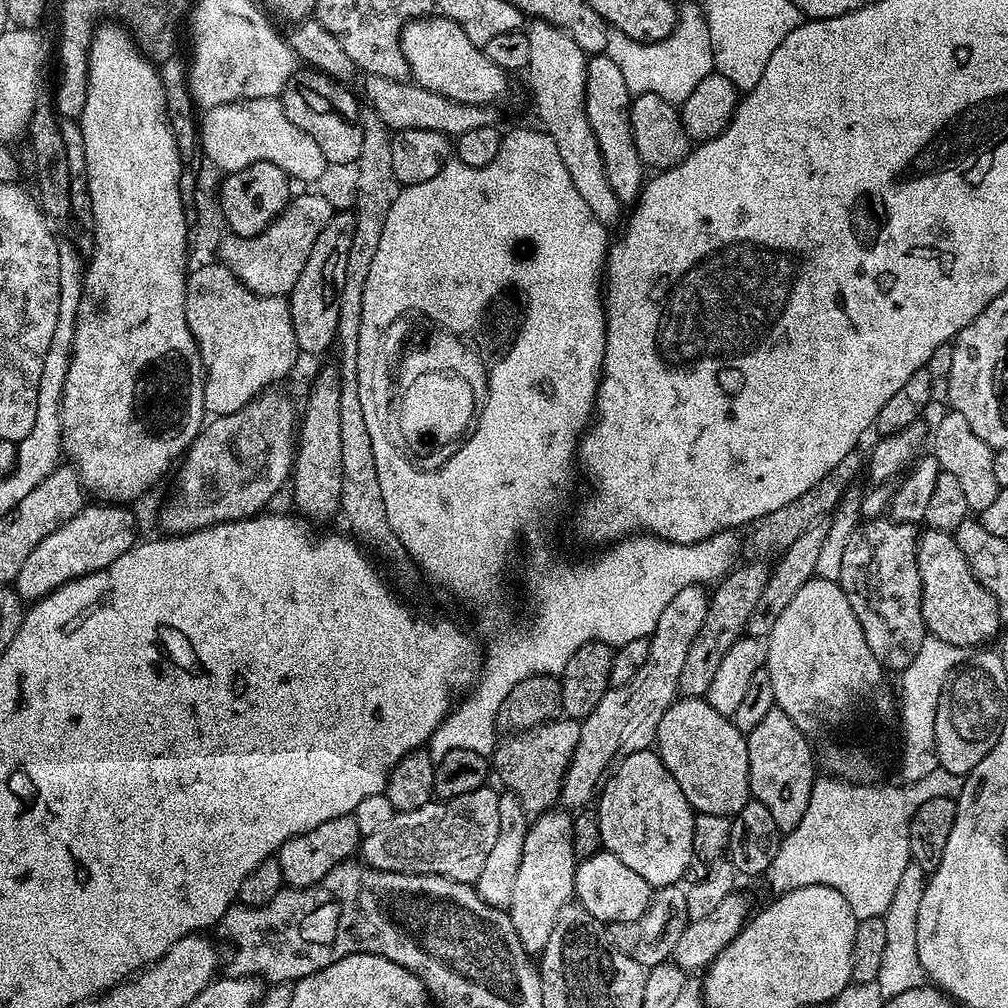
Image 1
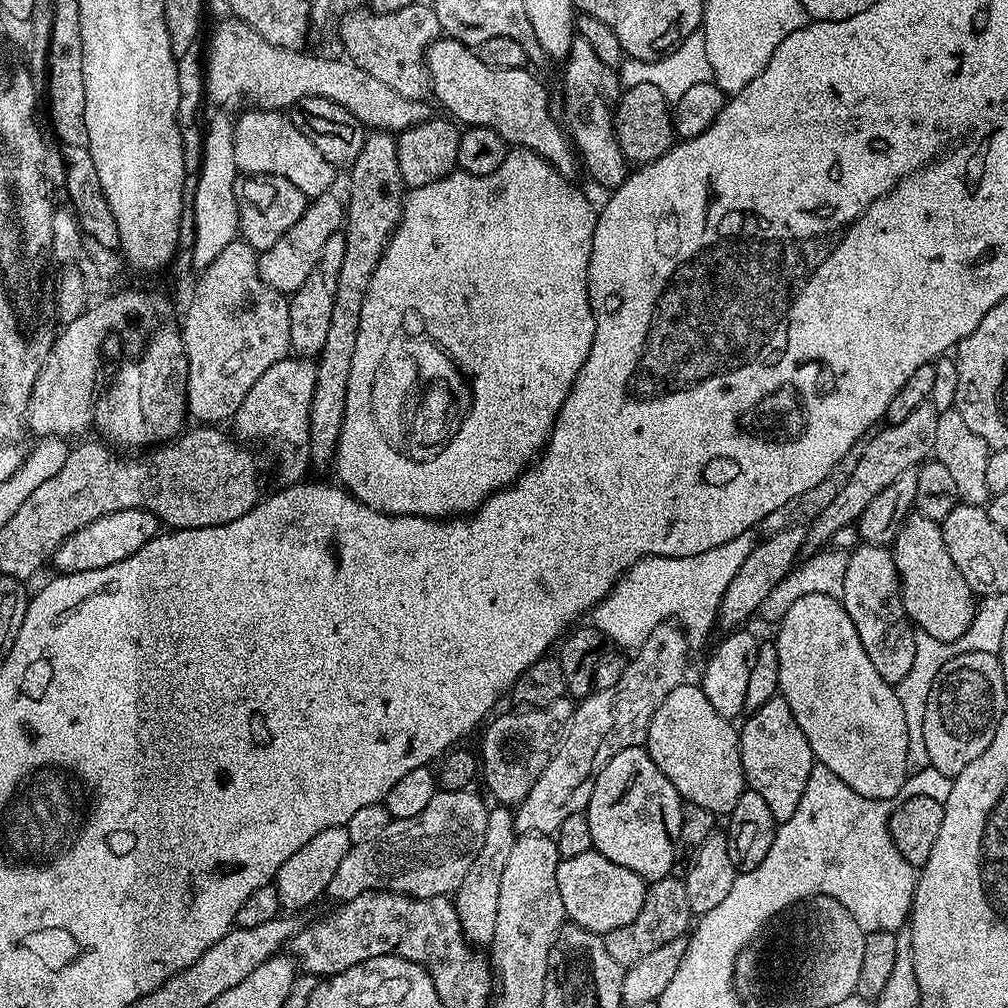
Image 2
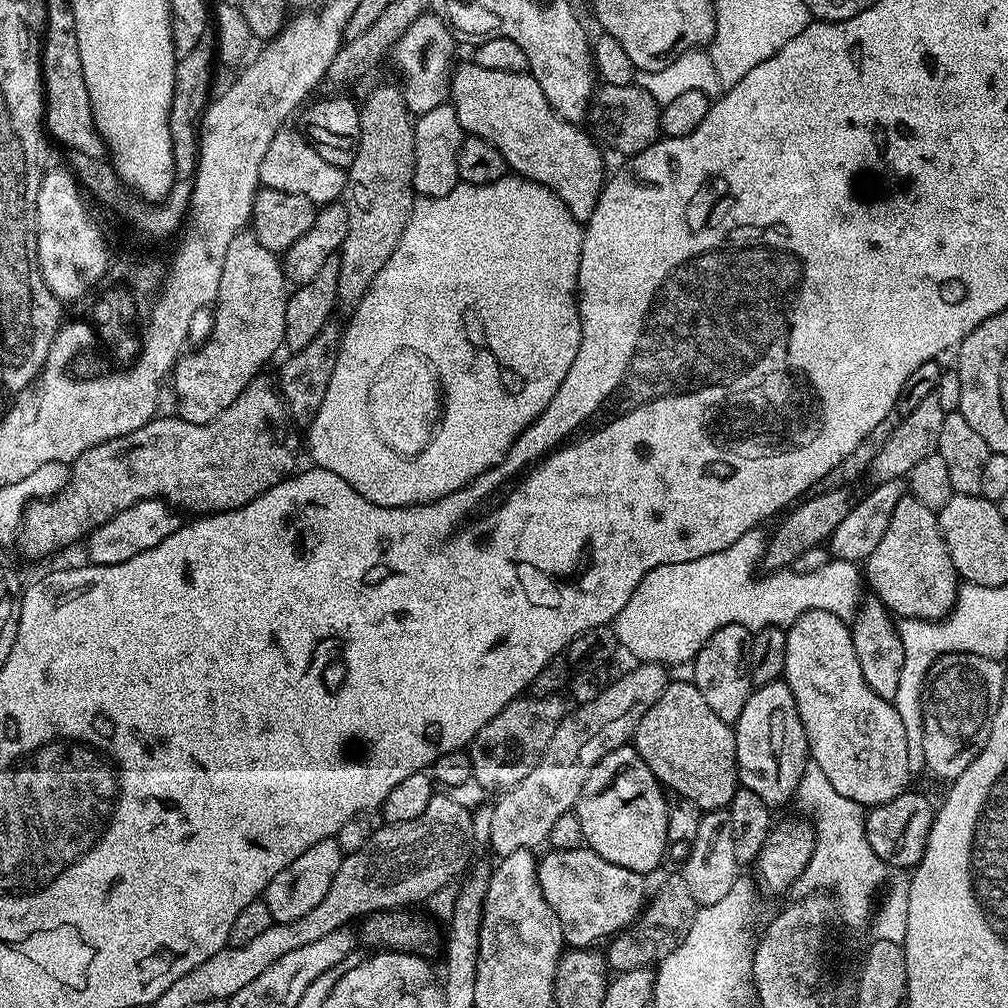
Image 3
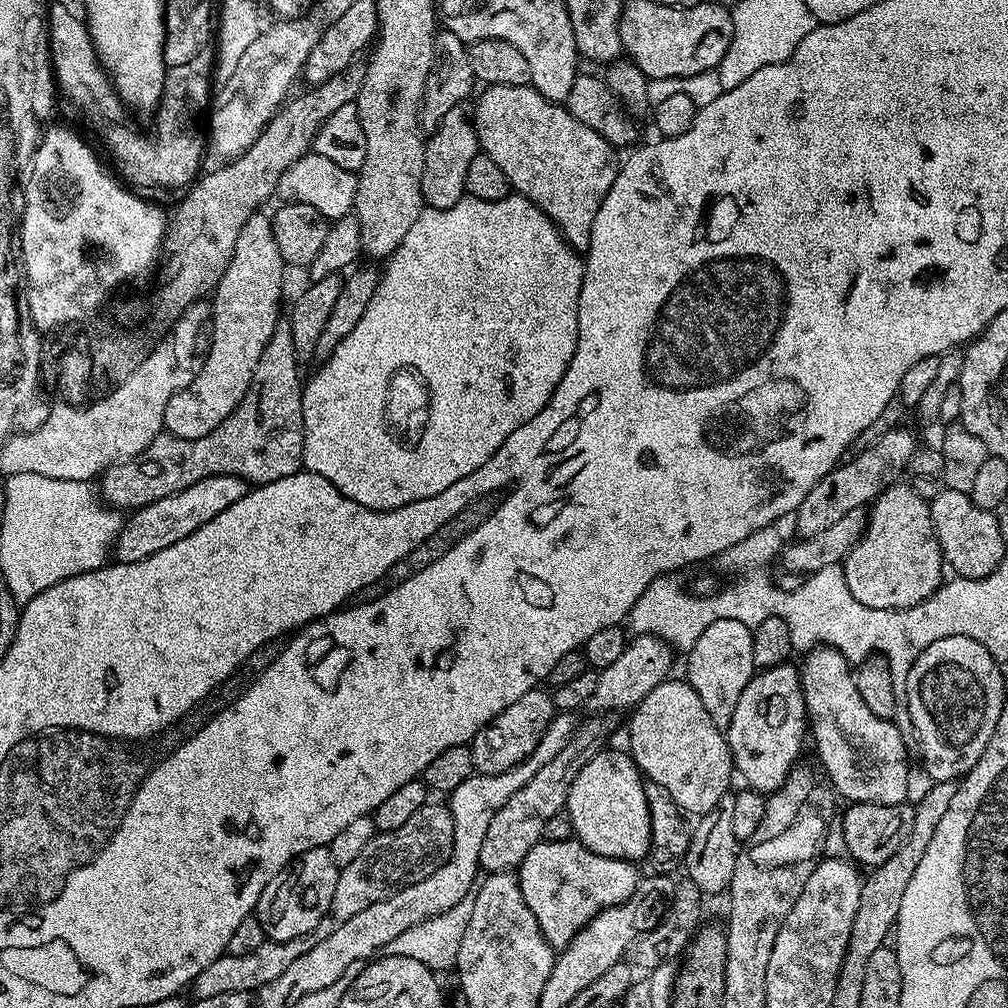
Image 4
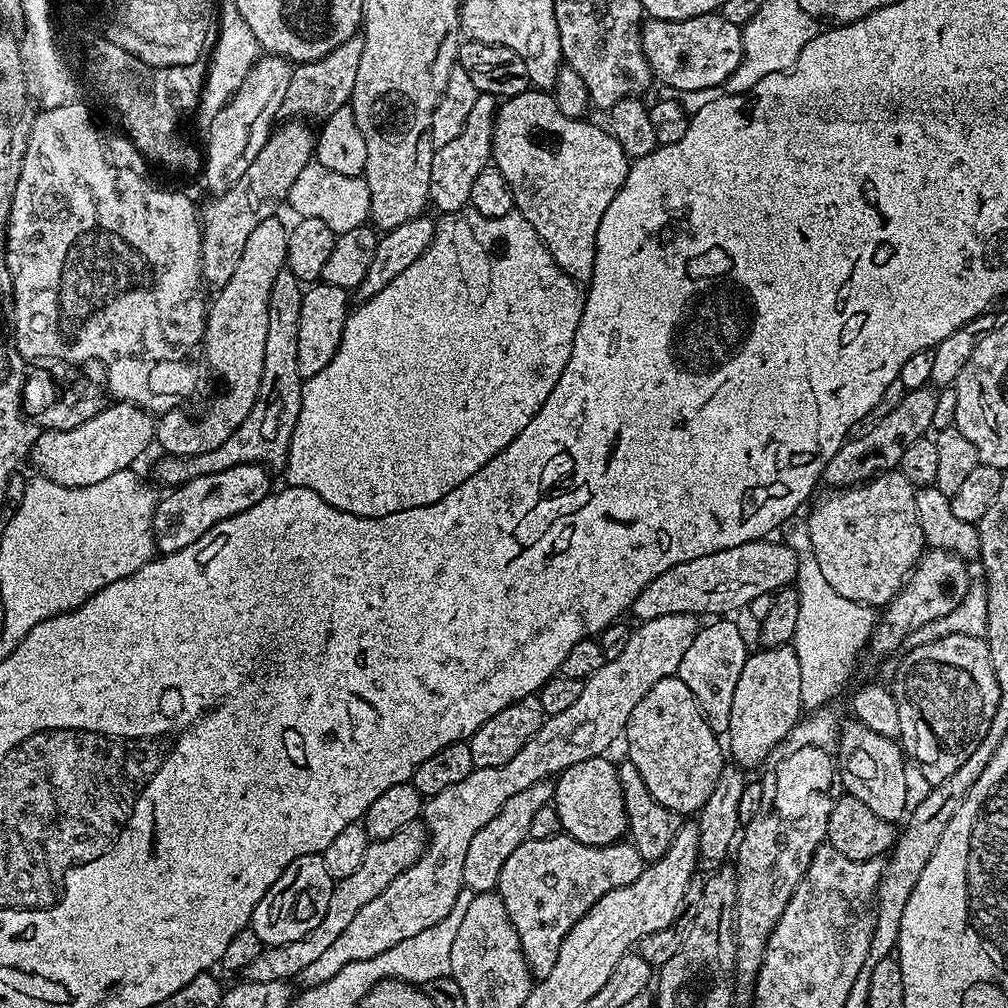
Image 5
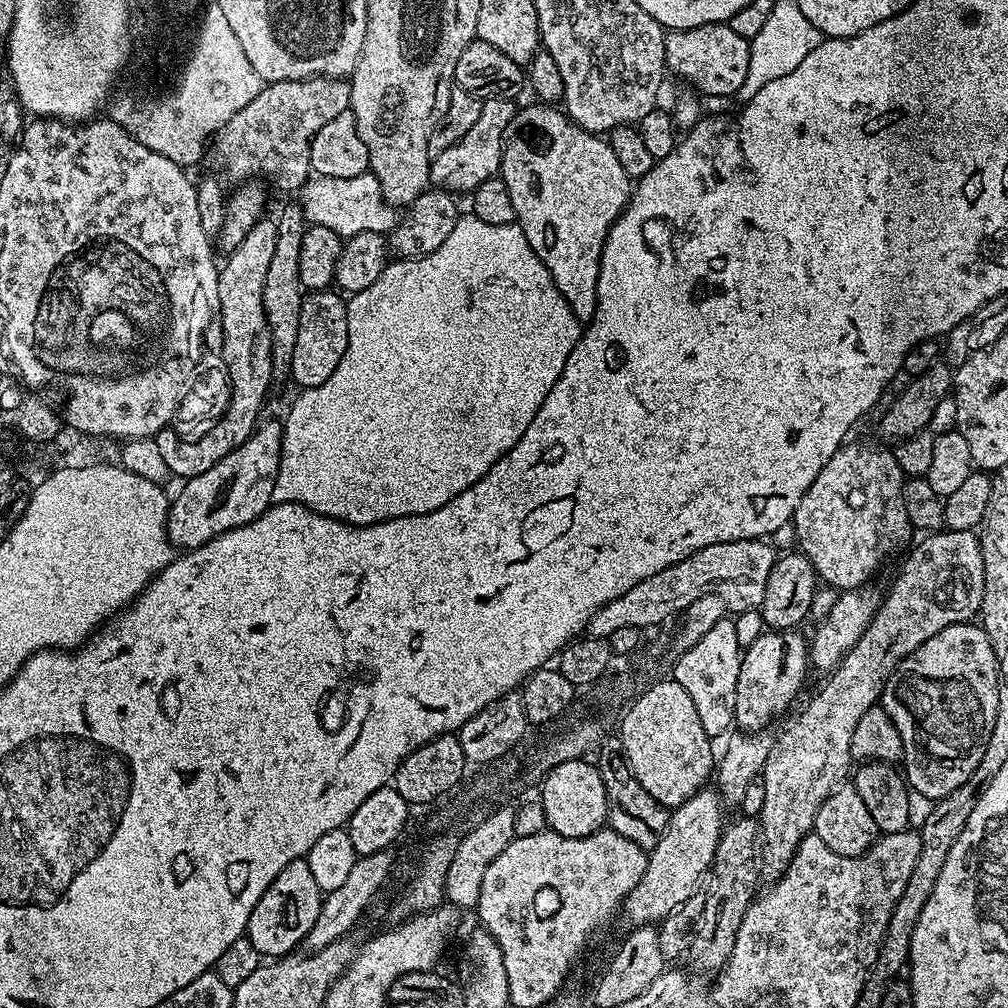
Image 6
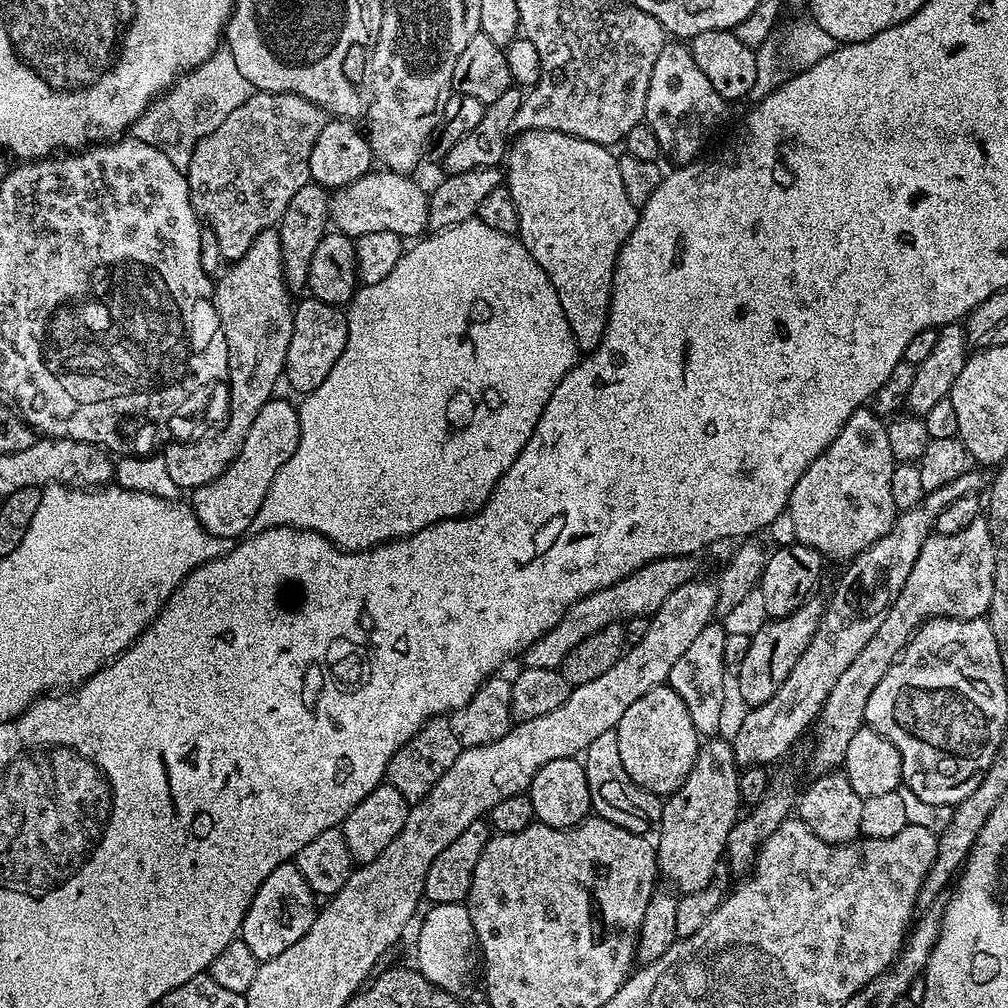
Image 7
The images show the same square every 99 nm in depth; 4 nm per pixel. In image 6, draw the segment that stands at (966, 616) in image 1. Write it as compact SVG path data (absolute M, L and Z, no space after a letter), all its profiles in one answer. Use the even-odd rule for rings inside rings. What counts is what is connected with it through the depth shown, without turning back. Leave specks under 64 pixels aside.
M845 443L822 466L818 478L802 494L790 524L796 527L796 540L799 551L814 566L817 577L833 590L863 588L880 568L880 563L891 552L896 552L904 543L909 543L908 535L914 532L908 521L906 506L902 502L902 490L906 479L904 471L898 466L895 451L879 448L876 444Z

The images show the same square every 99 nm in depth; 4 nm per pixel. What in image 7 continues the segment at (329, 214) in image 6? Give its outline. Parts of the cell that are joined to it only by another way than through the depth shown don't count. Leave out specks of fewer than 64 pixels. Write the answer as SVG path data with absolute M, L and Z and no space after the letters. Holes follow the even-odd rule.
M373 170L335 189L330 196L330 220L335 231L345 232L353 238L374 234L374 230L390 230L390 234L398 234L402 238L419 237L428 228L429 193L412 179L411 175L403 172Z

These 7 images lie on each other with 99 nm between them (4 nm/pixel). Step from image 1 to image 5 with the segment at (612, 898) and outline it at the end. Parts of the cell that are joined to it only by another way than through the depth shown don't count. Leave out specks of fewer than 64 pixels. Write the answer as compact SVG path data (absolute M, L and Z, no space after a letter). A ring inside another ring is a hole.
M567 834L545 840L524 840L522 846L518 846L518 850L514 850L510 858L506 858L506 866L502 866L498 894L506 906L514 930L518 930L524 957L528 959L528 967L532 969L533 977L542 978L550 974L562 946L562 938L570 934L574 922L578 922L578 918L582 918L586 910L590 910L590 906L594 906L594 902L602 898L602 894L610 894L610 890L634 882L634 878L642 874L644 867L645 860L631 842L604 844L599 848L578 842Z

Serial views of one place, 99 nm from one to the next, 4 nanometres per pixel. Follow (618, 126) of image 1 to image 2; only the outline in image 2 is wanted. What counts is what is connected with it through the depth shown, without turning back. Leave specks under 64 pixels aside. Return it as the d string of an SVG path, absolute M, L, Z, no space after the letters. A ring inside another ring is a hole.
M576 38L572 42L572 51L563 61L564 67L564 112L572 121L566 124L567 131L578 151L582 168L596 184L605 190L622 186L630 171L630 161L622 154L614 130L612 118L617 100L620 99L622 85L617 69L606 66L590 42Z

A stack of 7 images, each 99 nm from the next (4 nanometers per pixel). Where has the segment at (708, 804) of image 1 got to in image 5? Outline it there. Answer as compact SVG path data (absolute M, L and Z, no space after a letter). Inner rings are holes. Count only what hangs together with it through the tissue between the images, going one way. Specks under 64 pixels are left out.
M677 675L662 678L662 682L651 687L650 692L638 702L629 716L622 740L623 743L628 743L627 759L632 760L634 766L638 766L638 774L642 774L646 790L650 790L650 794L654 794L654 798L672 812L699 813L718 782L718 774L722 774L726 766L726 752L721 741L720 744L716 741L719 740L717 732L710 730L694 694L690 694L686 682L682 682Z

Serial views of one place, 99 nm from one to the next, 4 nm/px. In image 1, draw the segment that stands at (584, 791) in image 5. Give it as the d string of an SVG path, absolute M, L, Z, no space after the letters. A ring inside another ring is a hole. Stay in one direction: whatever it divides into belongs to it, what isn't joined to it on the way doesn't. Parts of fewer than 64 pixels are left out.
M649 750L623 757L603 781L599 800L594 810L602 830L603 851L614 854L614 858L646 878L654 890L680 884L684 871L694 864L692 843L697 813L659 755Z

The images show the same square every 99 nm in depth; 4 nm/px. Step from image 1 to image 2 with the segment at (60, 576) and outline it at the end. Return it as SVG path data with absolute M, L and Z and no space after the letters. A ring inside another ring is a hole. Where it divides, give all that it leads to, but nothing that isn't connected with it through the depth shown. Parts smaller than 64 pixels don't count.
M143 508L134 510L118 510L114 514L106 514L90 526L82 526L70 538L66 538L56 548L54 555L55 571L63 574L65 572L81 572L82 570L98 570L102 566L114 566L114 562L122 562L130 554L142 550L142 546L157 535L158 521L150 512Z

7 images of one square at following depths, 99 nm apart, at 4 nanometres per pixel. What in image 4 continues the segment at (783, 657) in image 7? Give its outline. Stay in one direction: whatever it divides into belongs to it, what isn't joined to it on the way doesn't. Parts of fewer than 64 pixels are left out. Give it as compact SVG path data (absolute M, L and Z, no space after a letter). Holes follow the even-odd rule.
M785 662L757 671L751 682L738 697L738 706L734 706L734 718L726 729L728 748L732 752L735 771L745 780L747 787L754 792L771 794L783 786L792 769L797 767L800 747L806 744L806 713L804 710L804 691L800 688L800 673L797 665Z

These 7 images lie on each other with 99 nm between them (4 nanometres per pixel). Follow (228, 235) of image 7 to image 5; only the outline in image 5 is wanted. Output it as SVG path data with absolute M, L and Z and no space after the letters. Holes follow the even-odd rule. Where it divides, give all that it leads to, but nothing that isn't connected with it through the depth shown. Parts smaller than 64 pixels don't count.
M363 35L351 36L342 46L330 50L322 58L309 64L297 64L293 67L290 87L282 102L281 113L288 118L323 118L334 114L334 110L345 107L351 101L354 82L358 75L358 61L362 58Z

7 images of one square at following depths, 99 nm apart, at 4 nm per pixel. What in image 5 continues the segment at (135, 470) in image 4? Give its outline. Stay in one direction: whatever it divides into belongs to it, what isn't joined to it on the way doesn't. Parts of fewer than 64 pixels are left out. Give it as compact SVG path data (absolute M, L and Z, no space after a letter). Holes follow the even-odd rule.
M286 266L281 268L278 278L270 290L270 300L266 310L266 358L262 358L262 382L258 398L246 414L246 422L218 446L206 454L193 456L165 455L160 464L160 480L167 486L179 486L206 474L218 474L230 470L230 466L260 464L269 470L283 469L288 462L290 438L298 422L298 410L302 406L304 389L298 374L298 314L302 314L302 281Z

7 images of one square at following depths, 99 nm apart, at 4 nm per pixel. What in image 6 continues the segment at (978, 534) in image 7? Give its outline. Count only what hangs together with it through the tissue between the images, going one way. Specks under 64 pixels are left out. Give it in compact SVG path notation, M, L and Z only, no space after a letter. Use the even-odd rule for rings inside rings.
M936 530L925 540L911 545L912 553L904 560L892 589L881 599L880 609L874 614L870 626L854 642L854 646L842 657L839 664L827 673L828 681L821 692L816 692L808 700L808 705L800 712L800 717L772 741L772 749L766 758L766 766L762 779L766 786L766 803L762 805L758 817L760 825L760 851L758 859L765 877L779 877L788 869L794 858L797 846L813 831L814 818L818 814L818 806L826 802L826 798L834 789L845 783L844 776L853 767L850 742L854 734L854 726L866 710L870 710L879 701L884 692L890 674L902 661L922 642L934 638L942 630L955 624L967 624L979 613L982 594L984 593L984 567L982 566L982 550L980 538L975 531L949 532Z

